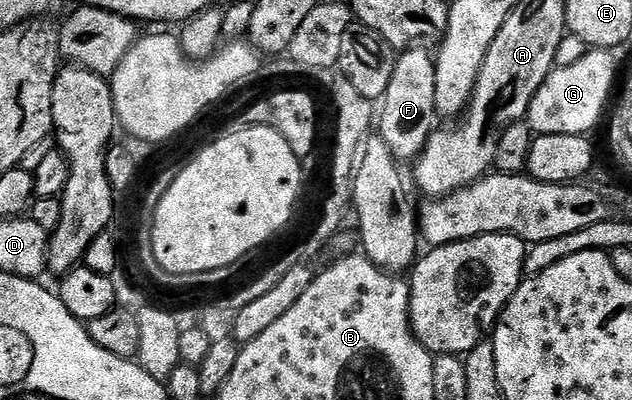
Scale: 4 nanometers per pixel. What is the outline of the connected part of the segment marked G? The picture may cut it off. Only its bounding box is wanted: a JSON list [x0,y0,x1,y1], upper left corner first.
[525,48,615,135]

